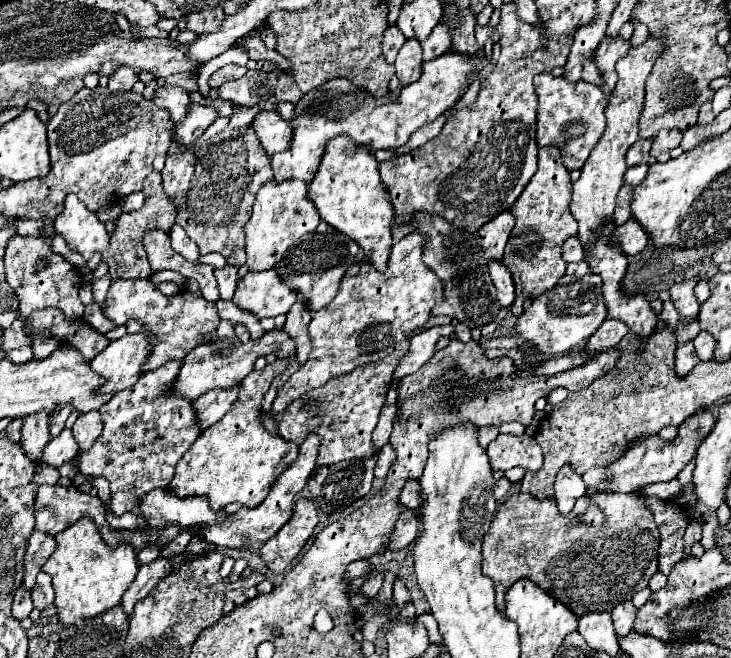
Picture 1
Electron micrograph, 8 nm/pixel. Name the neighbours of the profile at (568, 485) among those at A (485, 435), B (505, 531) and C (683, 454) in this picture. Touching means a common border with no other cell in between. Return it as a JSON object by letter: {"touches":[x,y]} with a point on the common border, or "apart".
{"A":"apart","B":{"touches":[572,510]},"C":{"touches":[584,481]}}

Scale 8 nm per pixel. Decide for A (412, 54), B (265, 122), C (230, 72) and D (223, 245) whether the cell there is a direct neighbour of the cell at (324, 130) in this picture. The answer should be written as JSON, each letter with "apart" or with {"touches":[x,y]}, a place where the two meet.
{"A":{"touches":[418,78]},"B":{"touches":[289,141]},"C":"apart","D":{"touches":[270,167]}}

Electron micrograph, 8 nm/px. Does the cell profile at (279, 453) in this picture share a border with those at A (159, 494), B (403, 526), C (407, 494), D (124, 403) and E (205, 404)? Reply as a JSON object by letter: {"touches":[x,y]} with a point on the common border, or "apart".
{"A":{"touches":[196,495]},"B":"apart","C":"apart","D":{"touches":[180,458]},"E":{"touches":[227,411]}}

